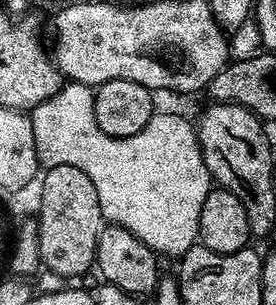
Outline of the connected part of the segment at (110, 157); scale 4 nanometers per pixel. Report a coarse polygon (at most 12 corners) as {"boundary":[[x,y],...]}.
{"boundary":[[92,85],[31,110],[38,162],[79,167],[101,215],[158,255],[198,244],[196,128],[95,123]]}

